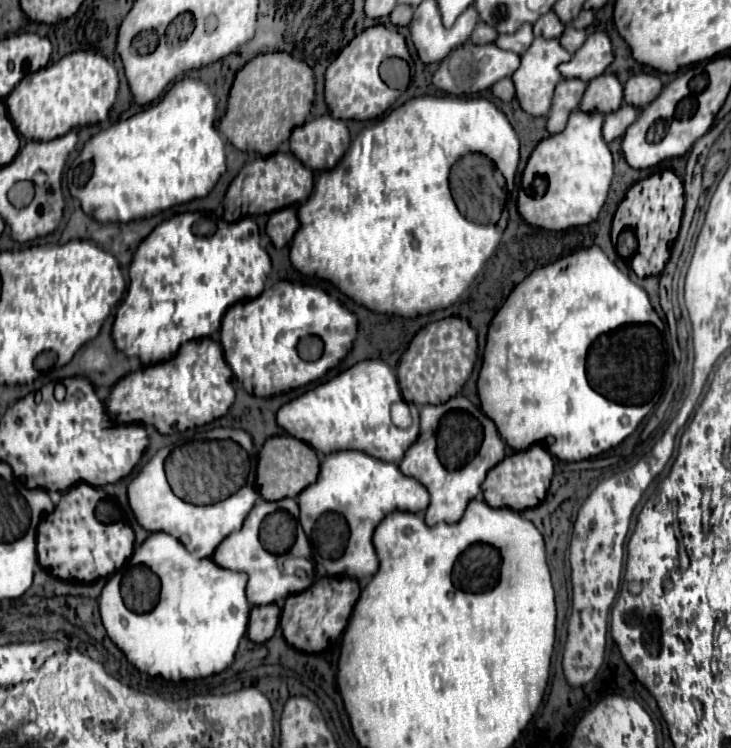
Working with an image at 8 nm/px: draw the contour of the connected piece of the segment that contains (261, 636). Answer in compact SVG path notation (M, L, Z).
M262 605L262 607L252 607L250 611L250 623L248 623L248 639L254 643L264 643L270 639L278 627L278 617L280 617L280 607L278 605Z

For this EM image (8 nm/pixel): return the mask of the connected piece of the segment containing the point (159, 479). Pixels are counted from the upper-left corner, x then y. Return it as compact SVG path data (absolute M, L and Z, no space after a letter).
M162 449L158 451L144 467L142 471L130 481L128 485L128 501L130 501L130 509L136 517L136 521L150 533L154 531L166 531L170 535L174 535L176 539L186 537L186 549L196 557L196 559L204 559L210 557L214 553L214 549L218 547L218 543L222 543L222 539L226 539L230 533L240 531L242 523L246 519L246 515L250 513L250 509L254 507L258 493L252 485L244 485L240 491L236 491L234 495L230 495L226 501L214 503L214 505L190 505L184 503L182 499L178 499L168 481L166 481L166 473L164 473L164 459L168 457L170 449Z

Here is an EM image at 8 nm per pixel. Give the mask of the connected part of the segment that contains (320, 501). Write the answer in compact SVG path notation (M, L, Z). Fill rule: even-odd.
M336 451L324 457L318 479L298 495L298 505L298 521L302 523L302 529L306 531L306 537L312 545L312 561L322 565L328 575L344 575L362 581L364 577L372 577L378 571L378 557L372 545L372 533L376 525L386 515L390 515L390 511L422 513L428 507L428 491L420 481L404 477L394 463L378 461L362 451Z

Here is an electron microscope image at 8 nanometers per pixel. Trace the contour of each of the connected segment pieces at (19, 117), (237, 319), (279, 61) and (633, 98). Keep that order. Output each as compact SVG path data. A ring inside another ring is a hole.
M74 51L62 57L58 63L36 71L28 79L22 79L18 87L8 95L8 115L18 133L28 141L50 141L66 135L66 131L100 123L108 117L108 111L116 99L118 75L104 55L92 51Z
M280 281L258 295L258 299L234 303L226 311L220 329L220 343L226 363L244 389L258 397L272 397L286 389L296 389L316 381L328 369L338 365L338 361L350 351L356 329L356 315L328 297L322 289ZM304 335L316 335L324 341L324 353L318 361L304 361L298 357L296 343Z
M264 53L248 61L234 79L228 95L228 105L224 119L220 119L218 129L226 139L240 151L254 151L260 155L272 155L280 143L290 139L294 127L300 127L314 101L314 79L312 69L292 59L286 53Z
M632 75L624 85L624 103L634 107L646 107L652 103L662 91L662 81L654 75Z

